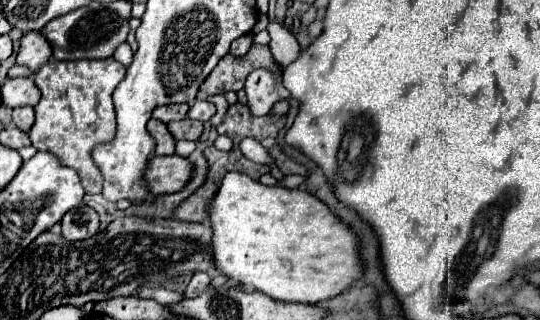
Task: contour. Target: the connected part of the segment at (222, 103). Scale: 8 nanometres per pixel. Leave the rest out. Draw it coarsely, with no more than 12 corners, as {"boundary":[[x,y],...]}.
{"boundary":[[225,96],[207,98],[217,108],[217,126],[223,122],[229,104]]}

